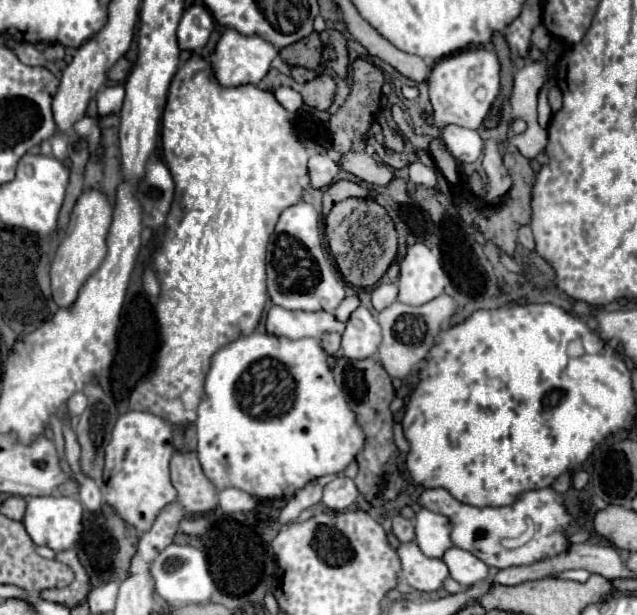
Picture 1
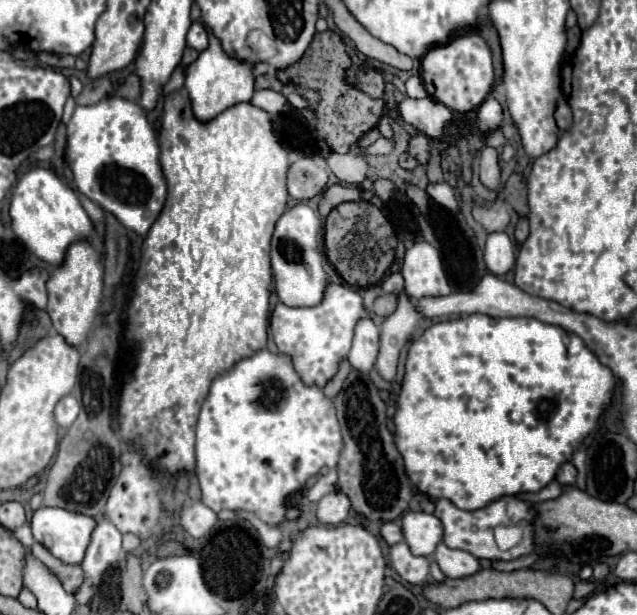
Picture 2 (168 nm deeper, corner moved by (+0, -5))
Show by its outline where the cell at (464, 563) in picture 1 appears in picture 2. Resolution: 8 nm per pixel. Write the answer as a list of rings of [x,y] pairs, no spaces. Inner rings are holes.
[[[443,542],[435,550],[435,562],[447,578],[469,578],[481,570],[479,560],[467,550],[451,550]]]

